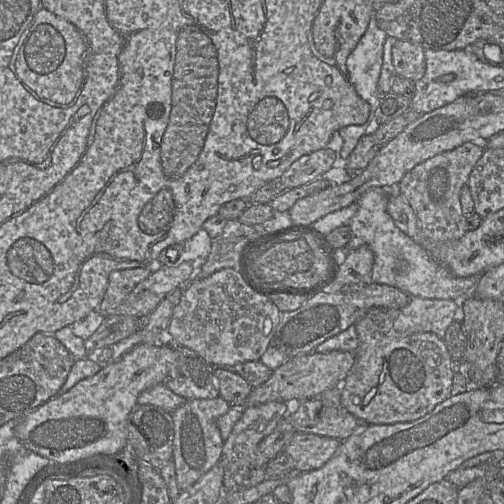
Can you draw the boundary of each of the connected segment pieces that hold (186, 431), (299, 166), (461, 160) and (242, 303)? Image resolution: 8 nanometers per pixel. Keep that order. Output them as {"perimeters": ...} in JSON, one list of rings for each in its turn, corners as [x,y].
{"perimeters":[[[[218,396],[213,399],[186,400],[171,413],[174,426],[172,460],[175,466],[177,485],[181,491],[190,488],[220,462],[224,441],[217,421],[229,410],[229,407],[228,402]]],[[[326,147],[297,159],[279,178],[287,189],[296,188],[321,177],[336,161],[335,152]]],[[[466,142],[416,165],[397,185],[399,192],[412,207],[421,224],[424,237],[434,243],[451,243],[464,236],[466,217],[459,200],[460,190],[467,185],[469,175],[484,152],[479,142]]],[[[225,268],[206,278],[197,279],[191,284],[185,283],[164,340],[169,340],[175,346],[184,346],[195,351],[214,366],[258,361],[273,339],[280,315],[281,312],[269,297],[257,293],[250,287],[244,270]]]]}

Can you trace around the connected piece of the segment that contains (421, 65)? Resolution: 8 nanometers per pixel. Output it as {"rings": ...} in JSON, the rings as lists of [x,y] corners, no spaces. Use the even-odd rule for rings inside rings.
{"rings":[[[397,40],[392,47],[395,73],[413,82],[420,80],[425,73],[424,48],[412,41]]]}

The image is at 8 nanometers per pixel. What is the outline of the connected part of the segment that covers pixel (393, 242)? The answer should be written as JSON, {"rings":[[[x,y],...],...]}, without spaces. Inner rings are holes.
{"rings":[[[376,187],[368,190],[358,200],[358,211],[349,221],[351,239],[344,249],[338,249],[339,256],[368,245],[374,253],[371,283],[396,287],[411,297],[460,301],[473,294],[479,276],[457,277],[437,262],[422,246],[404,234],[394,223],[387,211],[392,192]]]}

